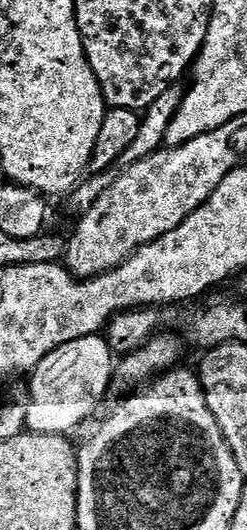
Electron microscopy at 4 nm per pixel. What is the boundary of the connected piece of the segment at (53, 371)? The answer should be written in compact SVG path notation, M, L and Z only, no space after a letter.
M90 334L81 340L69 340L69 344L61 344L41 364L37 364L35 369L30 371L31 378L31 399L25 402L27 408L26 429L33 434L65 434L70 435L71 430L75 430L95 409L99 406L99 401L107 394L107 389L113 382L113 355L111 346L106 337L99 334Z

